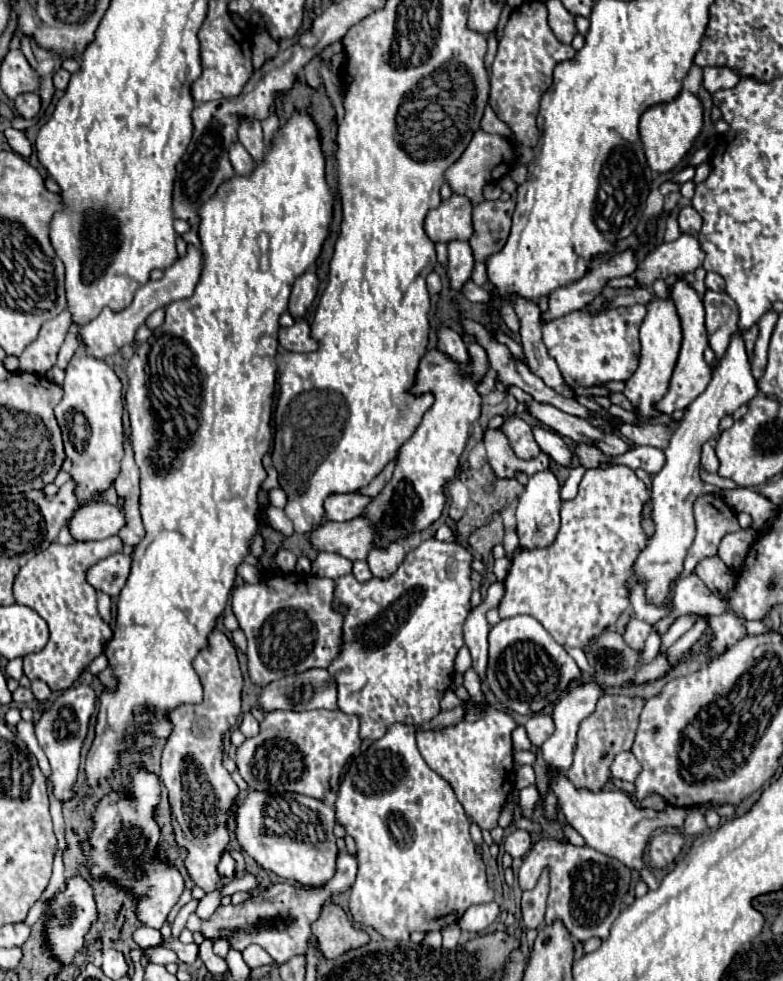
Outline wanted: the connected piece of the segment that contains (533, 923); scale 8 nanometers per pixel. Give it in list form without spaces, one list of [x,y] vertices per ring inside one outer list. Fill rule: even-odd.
[[[548,868],[542,870],[542,876],[538,884],[532,890],[522,892],[522,922],[524,928],[540,928],[544,924],[544,912],[546,912],[546,898],[548,898]]]

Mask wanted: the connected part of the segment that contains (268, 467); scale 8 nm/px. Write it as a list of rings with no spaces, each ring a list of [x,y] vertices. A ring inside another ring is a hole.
[[[266,454],[264,458],[262,458],[262,464],[264,464],[264,470],[266,470],[266,480],[262,482],[262,490],[272,490],[272,488],[276,488],[278,486],[278,474],[276,474],[276,470],[274,470],[274,466],[272,466],[272,460],[270,460],[270,454]]]

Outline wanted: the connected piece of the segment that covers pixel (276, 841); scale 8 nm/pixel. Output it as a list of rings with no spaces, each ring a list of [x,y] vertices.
[[[248,790],[242,804],[236,808],[234,834],[236,834],[238,846],[242,848],[242,852],[252,856],[262,868],[272,870],[274,874],[282,876],[284,880],[294,880],[294,882],[300,882],[302,886],[324,886],[324,882],[328,882],[328,878],[332,878],[332,874],[336,870],[336,856],[338,856],[336,838],[332,834],[334,808],[326,806],[324,802],[320,802],[316,798],[300,796],[300,804],[304,804],[306,808],[316,812],[320,828],[322,828],[322,836],[300,836],[300,838],[268,836],[266,828],[264,828],[264,804],[268,802],[268,798],[270,798],[268,792]]]

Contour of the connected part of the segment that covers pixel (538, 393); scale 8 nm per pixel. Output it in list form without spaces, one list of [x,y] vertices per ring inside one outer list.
[[[464,318],[462,322],[462,328],[466,330],[466,332],[470,332],[470,334],[474,334],[476,336],[476,340],[488,350],[488,360],[492,362],[492,370],[496,372],[496,376],[498,376],[498,382],[504,386],[504,388],[508,388],[508,386],[516,386],[516,388],[520,388],[520,390],[524,390],[526,394],[530,394],[536,402],[540,402],[540,404],[550,404],[550,406],[554,406],[554,408],[558,408],[558,410],[562,410],[562,412],[566,412],[566,414],[572,414],[572,416],[578,416],[578,418],[590,418],[590,410],[588,408],[584,408],[582,404],[578,404],[574,398],[566,398],[566,396],[562,396],[562,394],[558,394],[556,390],[552,390],[552,388],[548,388],[536,374],[532,374],[530,372],[530,368],[524,364],[524,362],[520,362],[520,360],[516,360],[514,356],[512,356],[512,352],[504,346],[504,344],[500,344],[500,342],[496,342],[490,334],[488,334],[488,330],[480,324],[480,322],[474,322],[474,320],[468,320],[468,318]]]

